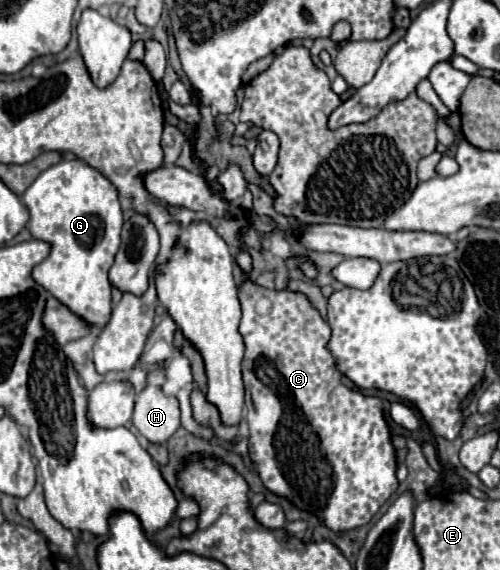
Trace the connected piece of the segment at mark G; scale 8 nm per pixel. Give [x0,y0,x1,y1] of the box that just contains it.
[21,159,123,329]

